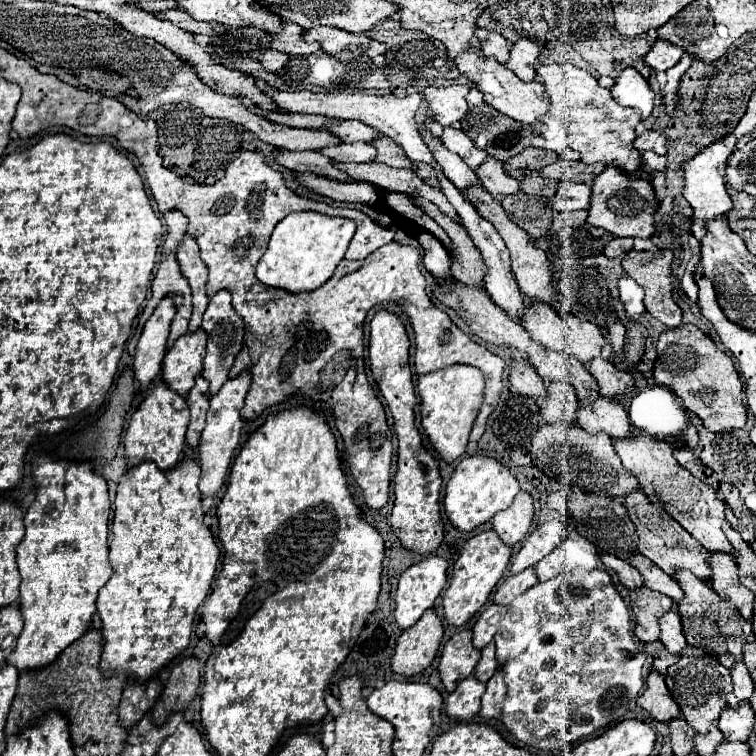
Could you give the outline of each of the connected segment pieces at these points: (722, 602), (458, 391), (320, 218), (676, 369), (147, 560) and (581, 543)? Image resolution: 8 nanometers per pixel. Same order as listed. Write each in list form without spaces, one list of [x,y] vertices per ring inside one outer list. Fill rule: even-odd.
[[[676,571],[674,579],[684,591],[684,597],[678,601],[678,613],[682,617],[682,631],[686,641],[694,647],[706,649],[714,655],[724,667],[732,667],[734,659],[742,659],[742,647],[746,641],[754,641],[752,625],[734,611],[734,605],[726,603],[726,599],[718,597],[718,593],[702,579],[692,575],[690,571]]]
[[[470,365],[444,367],[442,371],[434,371],[418,379],[422,429],[428,435],[432,447],[440,453],[440,457],[446,463],[456,461],[466,451],[472,423],[482,405],[482,391],[484,391],[482,373]]]
[[[290,213],[284,217],[256,267],[260,283],[272,289],[284,289],[288,293],[304,293],[322,287],[332,275],[336,265],[344,259],[344,253],[354,237],[354,221],[326,217],[320,213]]]
[[[680,325],[676,329],[668,329],[668,331],[660,333],[658,343],[656,343],[656,353],[658,353],[656,365],[654,365],[656,383],[670,387],[682,399],[684,409],[698,415],[702,425],[708,431],[724,431],[724,429],[734,429],[734,427],[746,425],[746,409],[742,405],[742,383],[734,369],[732,359],[724,351],[720,351],[714,345],[714,341],[708,335],[704,335],[696,325]]]
[[[144,461],[138,467],[132,467],[118,485],[110,541],[114,575],[100,589],[96,601],[104,635],[100,657],[100,671],[104,675],[116,673],[126,679],[136,679],[138,683],[148,683],[190,645],[194,613],[210,591],[220,553],[210,529],[204,525],[198,479],[200,467],[196,461],[180,461],[180,465],[170,471],[160,471],[150,461]]]
[[[576,534],[575,537],[567,537],[562,543],[555,548],[552,553],[558,559],[558,563],[562,565],[560,571],[556,571],[554,579],[550,581],[538,581],[534,587],[530,587],[526,593],[522,593],[518,599],[512,601],[512,605],[508,607],[508,613],[500,619],[498,631],[494,635],[494,645],[496,645],[496,661],[500,671],[504,673],[504,683],[508,687],[506,699],[502,701],[502,723],[504,727],[524,745],[540,749],[540,751],[554,751],[560,747],[566,747],[570,743],[576,743],[584,737],[590,737],[594,733],[598,733],[600,729],[604,729],[610,723],[616,723],[622,719],[622,715],[628,711],[628,703],[640,695],[644,679],[642,679],[642,665],[646,661],[644,651],[640,651],[640,647],[636,645],[636,639],[630,635],[632,631],[632,619],[630,619],[630,609],[626,607],[626,603],[622,601],[622,597],[618,595],[618,591],[614,589],[614,585],[610,583],[610,575],[606,573],[605,566],[600,561],[596,546],[585,537]]]

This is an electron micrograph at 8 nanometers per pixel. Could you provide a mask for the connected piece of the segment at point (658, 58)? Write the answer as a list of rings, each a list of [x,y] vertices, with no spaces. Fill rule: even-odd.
[[[658,39],[656,45],[646,53],[644,61],[654,71],[668,71],[670,67],[674,67],[680,61],[682,55],[684,55],[684,51],[680,47],[674,47],[670,43],[662,43]]]

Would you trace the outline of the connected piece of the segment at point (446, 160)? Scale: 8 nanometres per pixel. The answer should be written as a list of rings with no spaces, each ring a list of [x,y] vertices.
[[[420,131],[420,135],[426,147],[430,149],[430,153],[434,155],[434,159],[440,163],[444,175],[462,191],[462,194],[466,195],[466,187],[478,183],[478,177],[474,175],[474,171],[462,161],[462,157],[448,151],[446,145],[440,143],[440,139],[434,137],[430,131]]]

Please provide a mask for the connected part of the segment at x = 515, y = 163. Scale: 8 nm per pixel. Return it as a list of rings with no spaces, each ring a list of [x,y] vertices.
[[[528,147],[522,153],[518,153],[516,157],[512,157],[506,163],[506,169],[536,169],[540,171],[542,167],[554,163],[558,159],[558,155],[550,153],[550,151],[542,151],[536,147]]]

